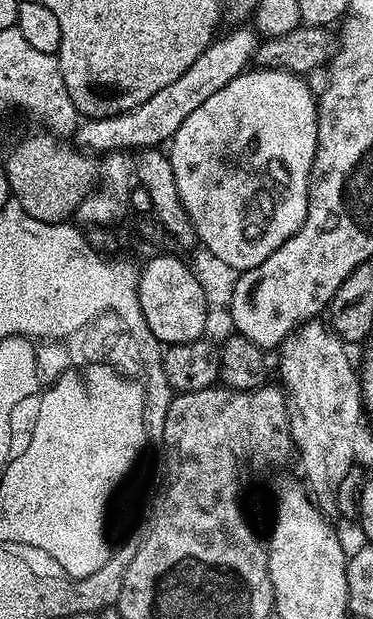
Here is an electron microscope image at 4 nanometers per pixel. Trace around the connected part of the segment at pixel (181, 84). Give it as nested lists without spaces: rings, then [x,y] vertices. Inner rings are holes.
[[[238,25],[230,30],[234,31],[228,32],[227,35],[219,34],[214,42],[208,45],[208,49],[204,49],[204,53],[200,53],[200,57],[196,57],[196,61],[192,61],[192,65],[188,65],[188,69],[184,69],[184,73],[180,77],[176,77],[176,81],[172,81],[172,85],[164,85],[164,89],[160,89],[160,93],[148,97],[148,101],[144,101],[144,105],[136,105],[136,109],[128,109],[122,115],[109,115],[103,119],[87,118],[85,121],[79,122],[72,136],[73,146],[83,153],[94,153],[90,151],[107,153],[119,149],[131,149],[130,147],[134,147],[133,149],[158,149],[169,144],[170,140],[174,138],[174,134],[180,129],[180,125],[184,125],[188,113],[200,109],[200,105],[204,105],[204,101],[208,101],[208,97],[212,97],[212,93],[220,93],[220,89],[224,89],[224,85],[228,85],[228,81],[241,75],[253,62],[260,42],[258,32],[250,25]]]

